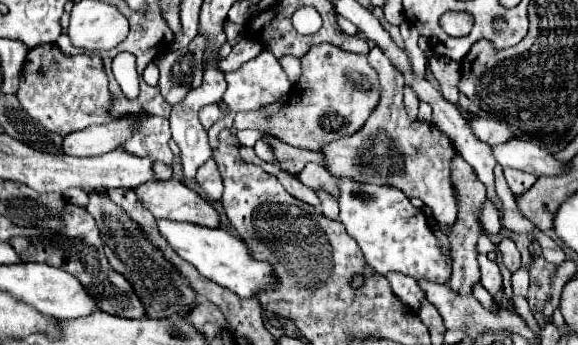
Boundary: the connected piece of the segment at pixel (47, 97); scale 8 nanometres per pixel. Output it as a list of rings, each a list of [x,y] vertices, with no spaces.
[[[56,44],[36,46],[28,50],[16,98],[34,120],[60,136],[84,130],[90,124],[106,124],[118,120],[110,114],[112,92],[108,88],[102,58],[88,54],[66,56]]]

